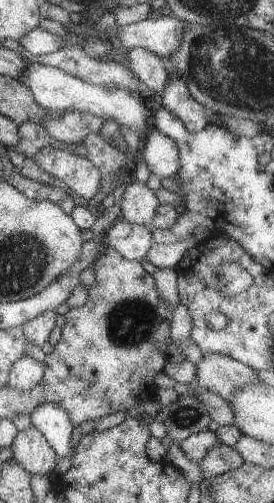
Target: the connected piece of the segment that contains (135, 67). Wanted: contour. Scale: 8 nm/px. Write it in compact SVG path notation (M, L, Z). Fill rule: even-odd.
M136 47L128 49L126 53L130 71L144 83L148 93L161 94L168 75L160 58L150 51Z

